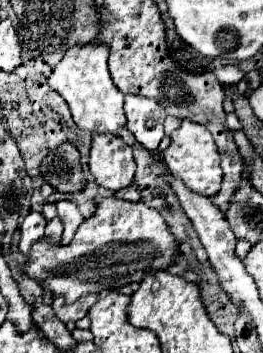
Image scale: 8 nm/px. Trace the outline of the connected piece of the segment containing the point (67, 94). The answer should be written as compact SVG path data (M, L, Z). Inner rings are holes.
M104 44L72 46L66 50L64 58L52 70L48 84L66 100L78 128L96 134L118 136L118 132L124 128L124 112L122 112L124 94L114 86L106 60L108 60L108 46Z

